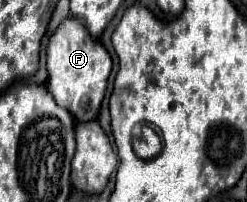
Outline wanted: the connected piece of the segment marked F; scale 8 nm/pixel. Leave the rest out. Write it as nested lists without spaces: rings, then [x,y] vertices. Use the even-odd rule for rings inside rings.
[[[67,16],[51,36],[47,46],[47,70],[47,88],[57,104],[69,110],[77,122],[97,120],[111,74],[111,56],[99,40],[89,36],[89,30],[81,20]]]

